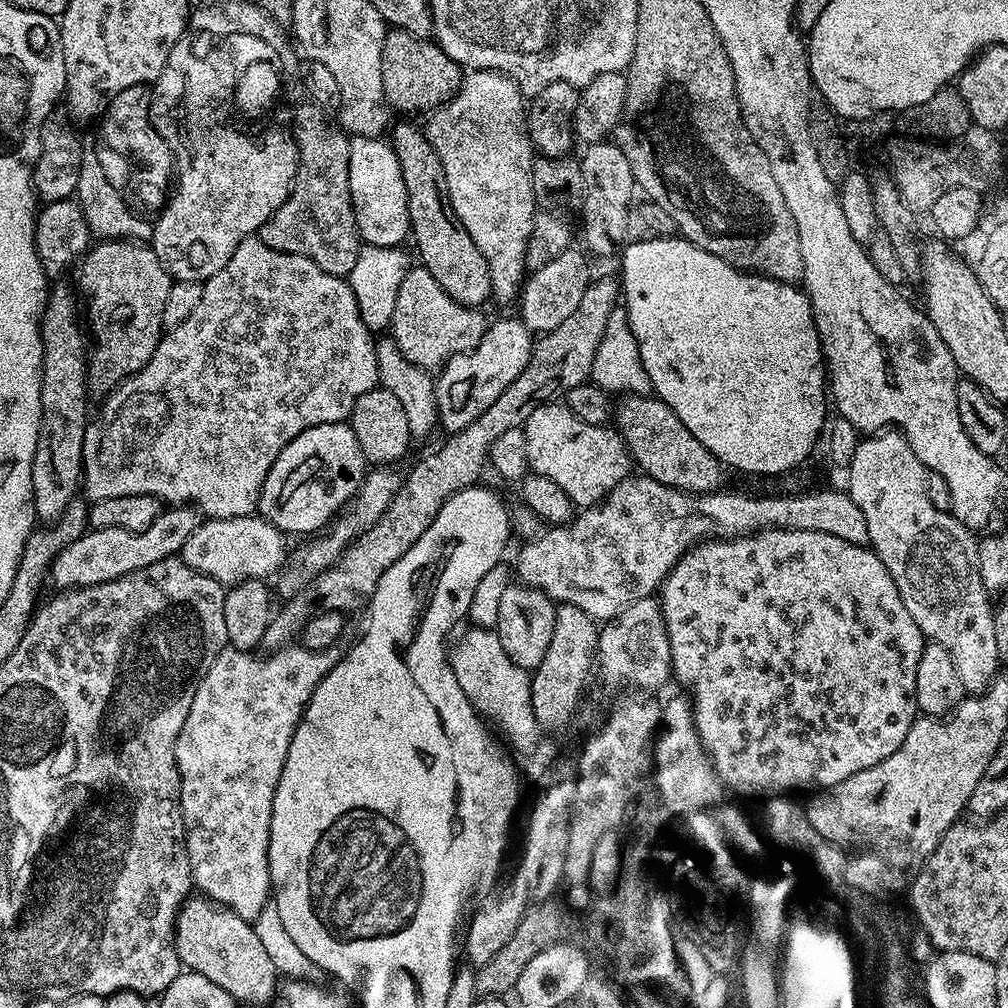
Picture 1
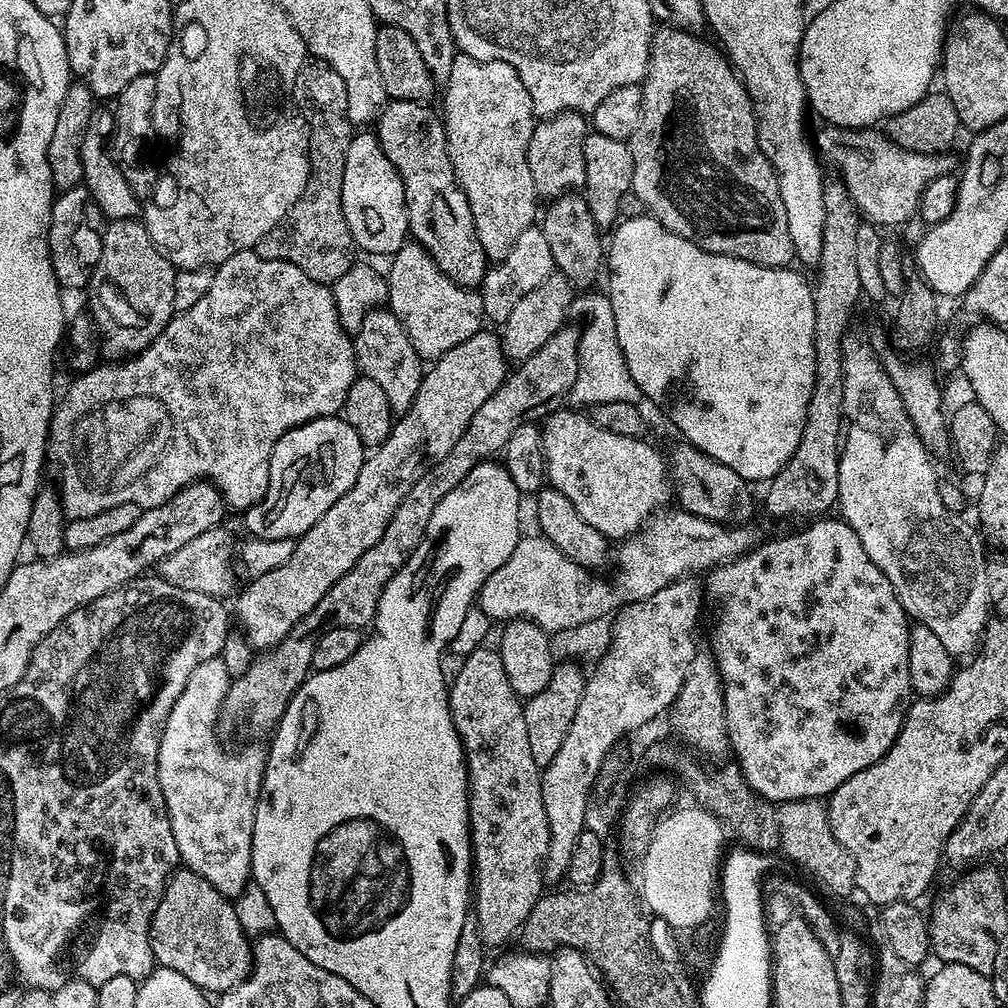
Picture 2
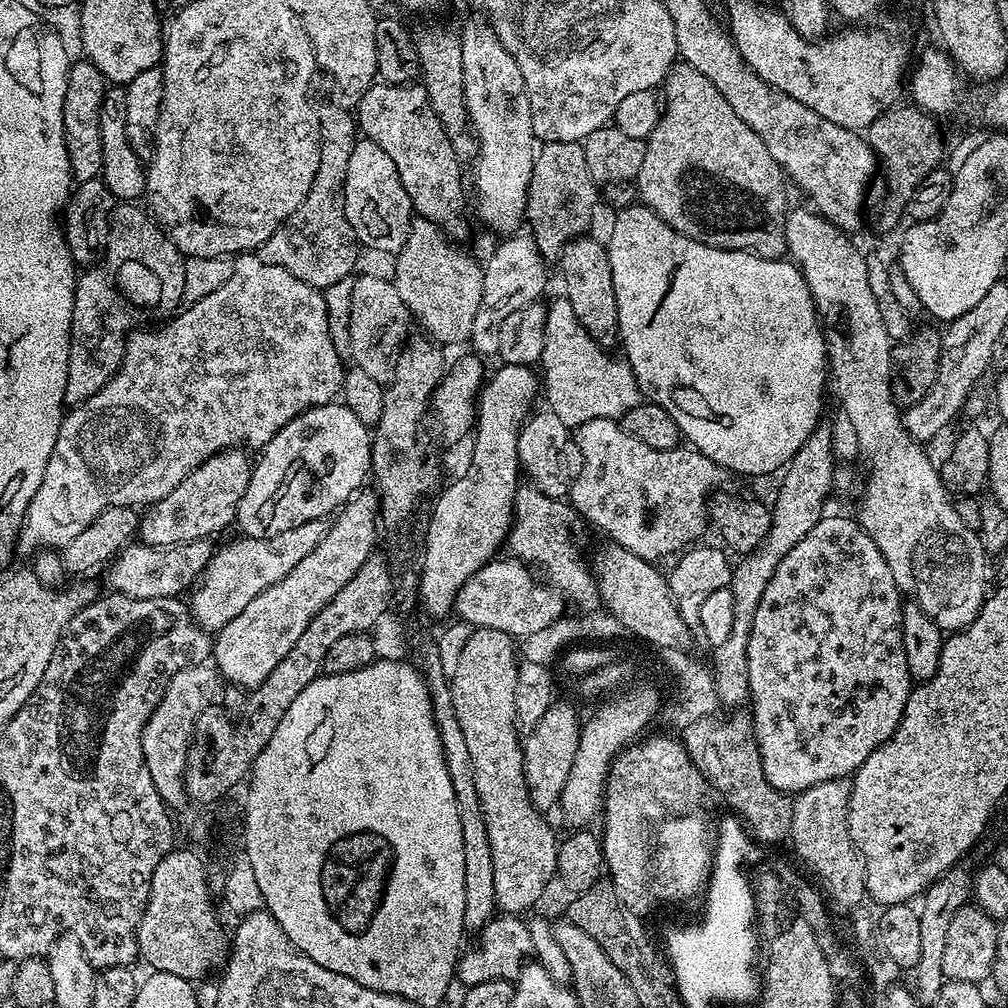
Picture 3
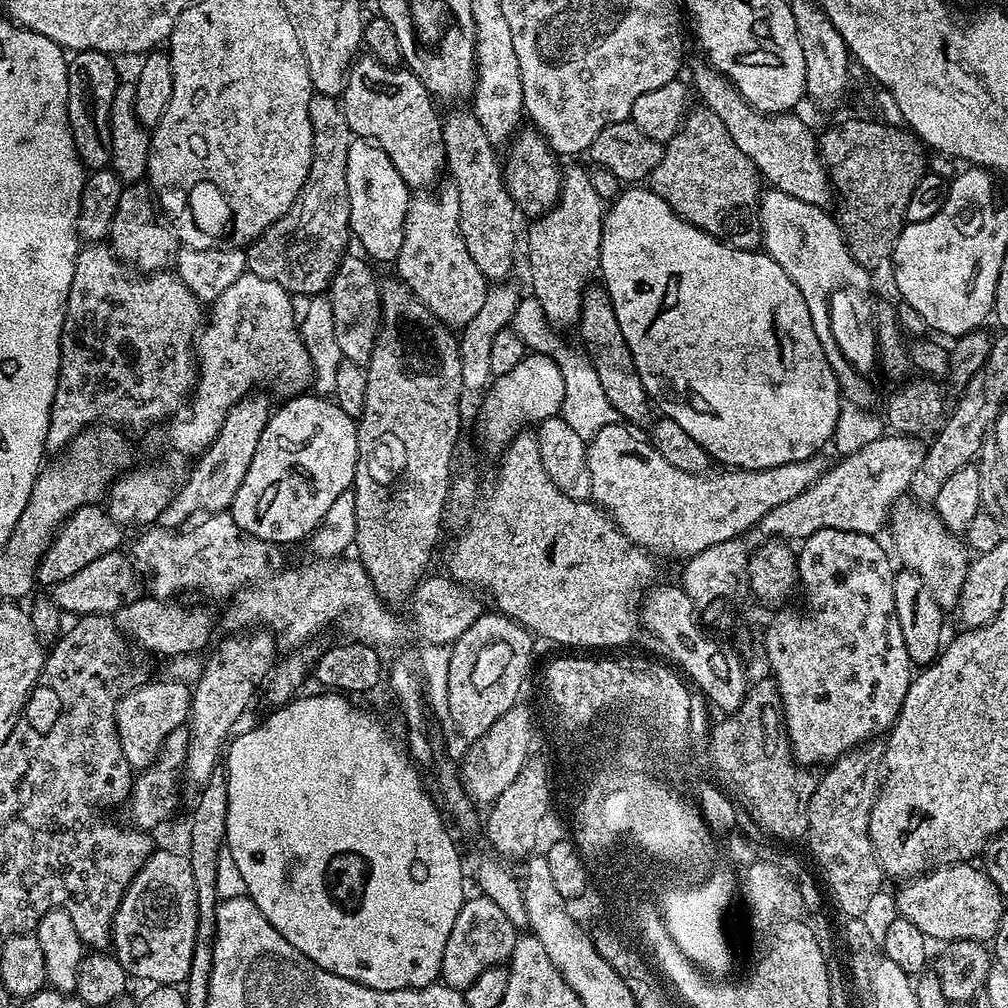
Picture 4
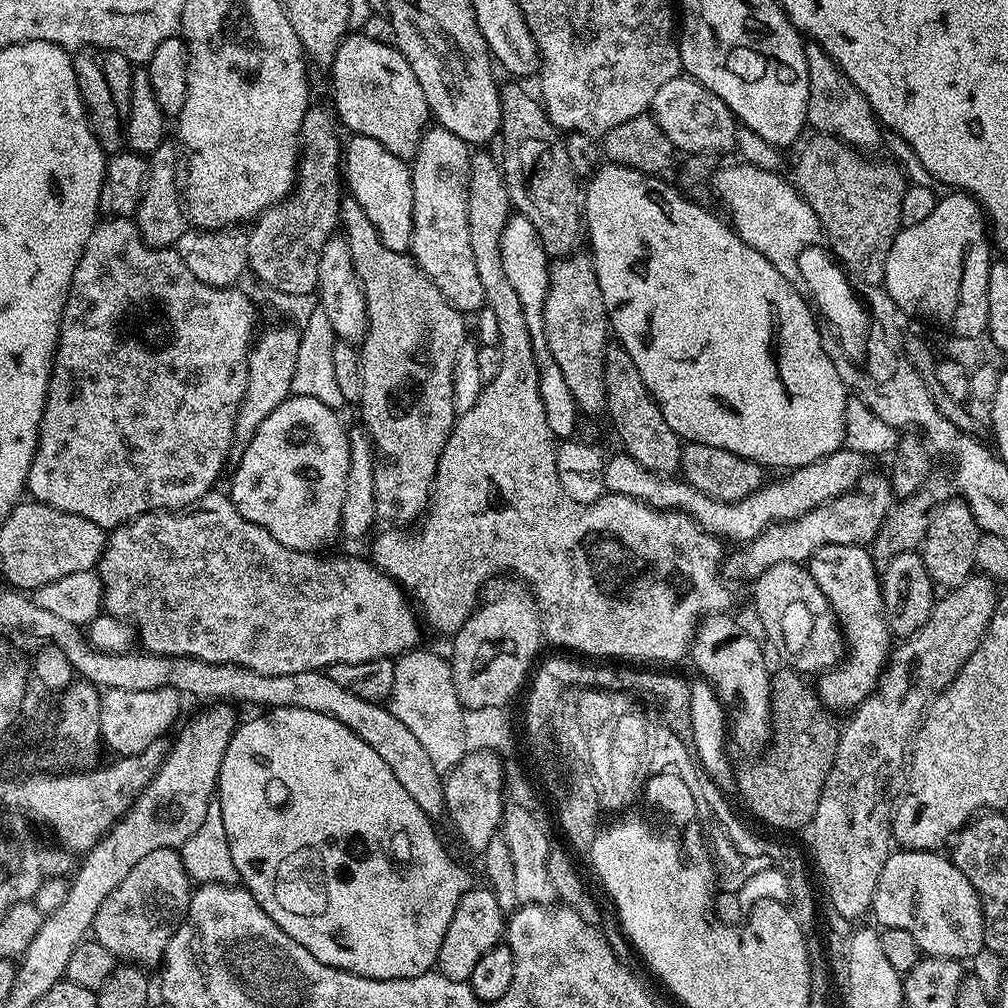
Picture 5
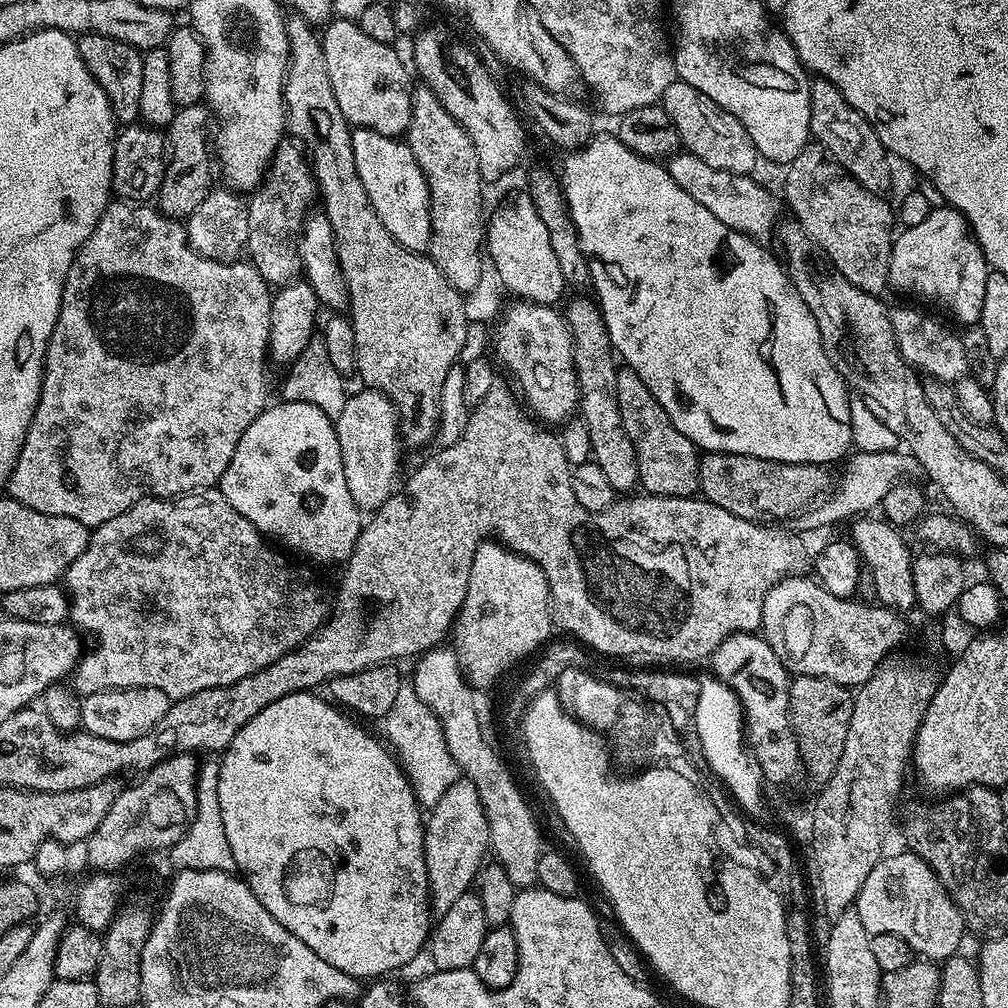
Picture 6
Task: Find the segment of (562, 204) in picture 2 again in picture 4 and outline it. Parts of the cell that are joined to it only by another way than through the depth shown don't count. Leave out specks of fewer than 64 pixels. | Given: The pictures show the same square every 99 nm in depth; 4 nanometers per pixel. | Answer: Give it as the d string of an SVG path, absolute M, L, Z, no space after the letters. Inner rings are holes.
M590 286L585 290L578 331L581 340L579 343L591 360L598 374L598 382L602 382L602 391L606 393L610 406L614 406L617 417L632 426L644 423L647 425L653 419L654 408L642 378L638 378L638 366L634 366L634 354L630 354L626 338L622 338L622 326L618 326L614 306L610 302L607 290L602 286Z

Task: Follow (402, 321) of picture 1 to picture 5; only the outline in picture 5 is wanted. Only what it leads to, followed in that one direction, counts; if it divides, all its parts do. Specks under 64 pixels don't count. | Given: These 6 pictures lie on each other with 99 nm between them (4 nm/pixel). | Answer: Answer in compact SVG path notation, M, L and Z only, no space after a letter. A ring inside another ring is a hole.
M439 126L424 129L420 149L410 161L414 186L414 230L410 255L416 265L428 275L430 282L442 290L442 294L459 312L475 314L485 307L482 282L474 266L474 250L470 248L470 218L468 217L468 187L470 186L470 146L458 134Z

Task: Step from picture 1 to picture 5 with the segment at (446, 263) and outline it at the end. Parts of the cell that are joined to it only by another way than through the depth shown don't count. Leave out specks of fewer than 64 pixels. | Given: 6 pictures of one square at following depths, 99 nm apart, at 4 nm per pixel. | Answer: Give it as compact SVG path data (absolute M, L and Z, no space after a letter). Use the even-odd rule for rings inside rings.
M349 34L338 46L330 71L332 100L336 103L334 112L339 123L343 127L345 124L350 130L349 133L374 138L374 142L382 142L382 146L386 146L386 150L390 150L390 154L394 154L398 159L411 161L420 149L424 129L429 127L430 113L426 94L422 94L422 86L418 86L418 78L414 78L414 70L410 70L410 62L406 62L404 55L393 45L374 42L374 38L366 38L363 34Z

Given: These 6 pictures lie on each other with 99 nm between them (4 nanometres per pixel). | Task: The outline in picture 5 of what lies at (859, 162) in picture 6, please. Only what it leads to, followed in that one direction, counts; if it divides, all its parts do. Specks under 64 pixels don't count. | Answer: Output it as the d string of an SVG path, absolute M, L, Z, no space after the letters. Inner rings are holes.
M809 43L803 49L802 64L808 70L807 123L813 124L817 133L835 136L837 140L842 140L857 150L878 147L882 125L876 119L876 113L860 93L858 86L854 86L854 82L850 82L850 78L832 61L830 54L826 54L826 50L819 44Z

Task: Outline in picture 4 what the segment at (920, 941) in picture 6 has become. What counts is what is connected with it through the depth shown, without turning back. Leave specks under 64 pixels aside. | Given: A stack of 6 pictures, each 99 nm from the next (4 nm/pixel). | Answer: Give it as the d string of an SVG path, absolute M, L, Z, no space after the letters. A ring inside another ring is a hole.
M972 862L943 864L940 868L911 877L905 884L908 885L896 896L895 911L914 922L914 926L918 926L918 930L922 930L929 941L995 941L1004 907L998 894L998 886L990 882L983 867Z

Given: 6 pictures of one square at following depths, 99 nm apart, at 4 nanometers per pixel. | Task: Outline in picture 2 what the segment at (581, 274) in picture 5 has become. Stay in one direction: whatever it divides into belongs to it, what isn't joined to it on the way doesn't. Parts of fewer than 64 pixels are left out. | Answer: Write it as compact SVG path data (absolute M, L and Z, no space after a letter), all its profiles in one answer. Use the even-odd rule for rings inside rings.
M569 110L541 119L533 127L528 143L528 161L537 197L555 198L571 190L583 189L586 178L584 139L588 137L589 131L589 121L581 113Z

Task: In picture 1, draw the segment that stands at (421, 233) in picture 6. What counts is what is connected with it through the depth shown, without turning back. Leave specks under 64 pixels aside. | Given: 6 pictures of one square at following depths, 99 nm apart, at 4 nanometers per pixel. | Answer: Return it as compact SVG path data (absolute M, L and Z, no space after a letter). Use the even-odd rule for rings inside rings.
M352 136L352 145L350 146L350 198L352 199L352 209L356 225L360 231L360 239L364 244L373 244L374 246L386 246L394 248L403 245L410 236L410 210L408 209L408 199L406 198L406 182L402 182L402 166L398 166L398 154L393 150L391 143L387 139L379 136Z

